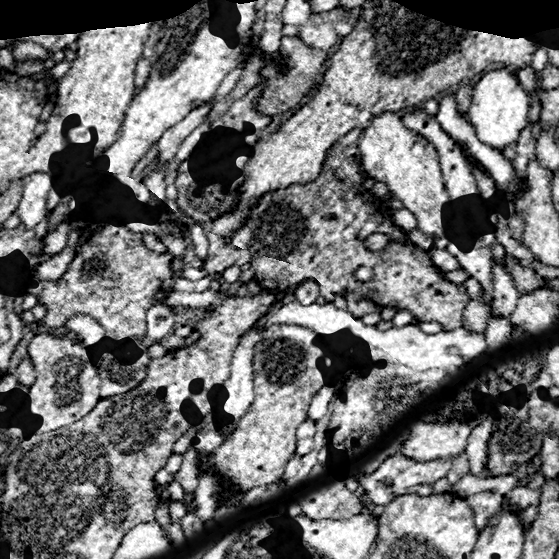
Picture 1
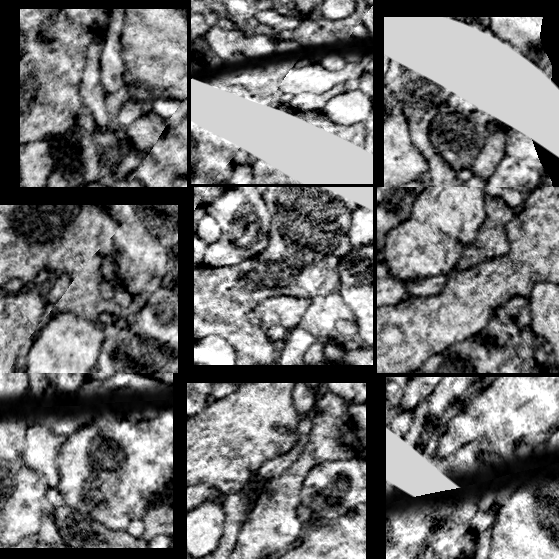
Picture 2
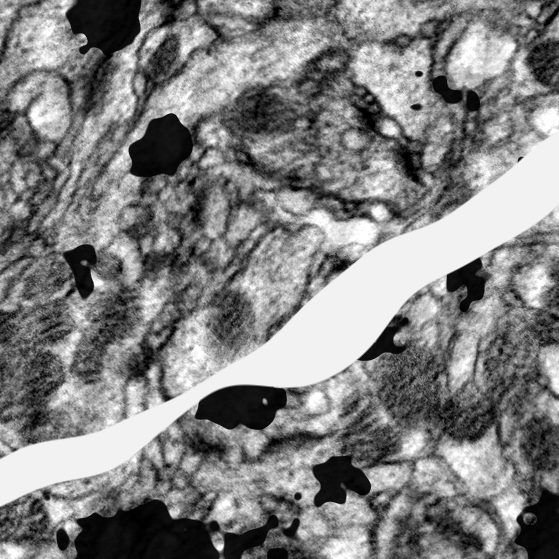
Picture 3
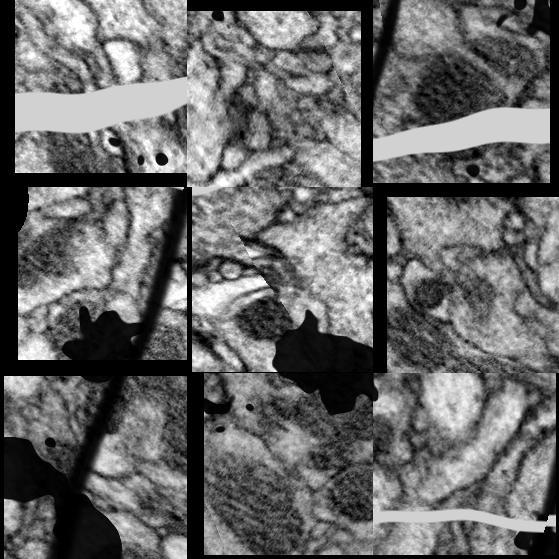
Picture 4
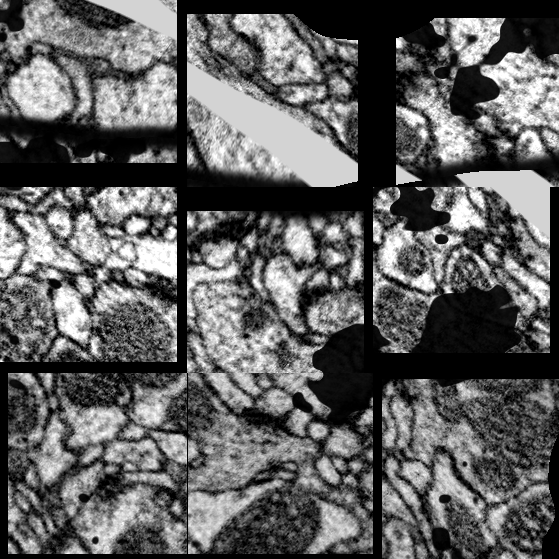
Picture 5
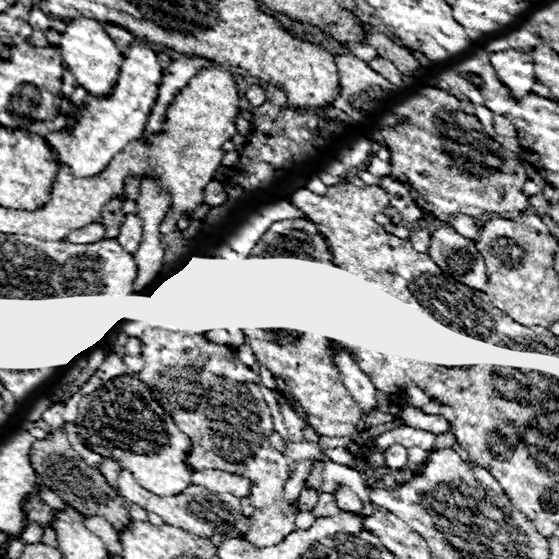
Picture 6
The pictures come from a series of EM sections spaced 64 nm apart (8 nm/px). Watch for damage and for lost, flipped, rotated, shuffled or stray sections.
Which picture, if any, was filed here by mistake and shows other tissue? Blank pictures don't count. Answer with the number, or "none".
none

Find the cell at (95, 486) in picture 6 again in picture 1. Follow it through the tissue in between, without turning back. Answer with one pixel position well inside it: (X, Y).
(518, 433)

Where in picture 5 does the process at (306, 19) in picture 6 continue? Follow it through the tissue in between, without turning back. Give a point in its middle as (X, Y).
(223, 43)

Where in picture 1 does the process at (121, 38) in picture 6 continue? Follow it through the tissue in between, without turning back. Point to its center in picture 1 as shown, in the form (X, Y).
(461, 97)

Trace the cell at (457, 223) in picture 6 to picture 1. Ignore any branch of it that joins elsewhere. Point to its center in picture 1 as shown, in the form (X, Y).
(89, 332)

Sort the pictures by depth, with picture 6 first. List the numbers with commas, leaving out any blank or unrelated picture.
6, 4, 1, 5, 3, 2

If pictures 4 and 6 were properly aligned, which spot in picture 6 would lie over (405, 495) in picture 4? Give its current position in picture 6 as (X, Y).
(67, 166)

